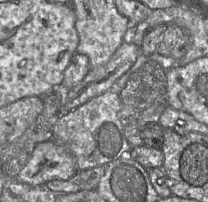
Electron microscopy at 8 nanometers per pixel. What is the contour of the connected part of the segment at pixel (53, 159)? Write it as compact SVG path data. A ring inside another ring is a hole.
M54 139L38 143L17 180L29 185L45 185L52 180L68 180L78 172L70 151Z

